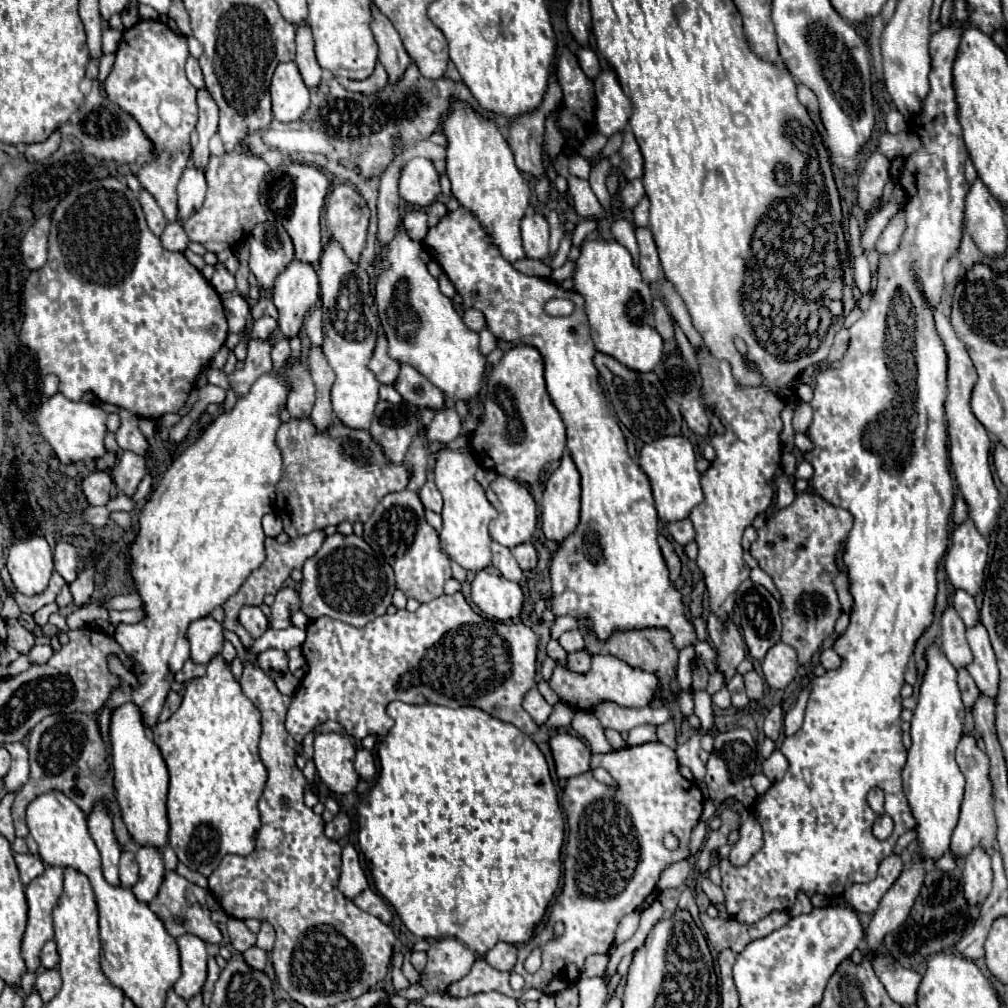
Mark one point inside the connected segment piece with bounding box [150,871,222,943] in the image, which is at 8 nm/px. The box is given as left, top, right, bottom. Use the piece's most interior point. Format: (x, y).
(180, 905)

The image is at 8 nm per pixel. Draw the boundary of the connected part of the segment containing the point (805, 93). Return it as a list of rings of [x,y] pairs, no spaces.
[[[798,85],[798,99],[800,103],[810,111],[810,113],[816,113],[818,111],[818,101],[816,101],[816,95],[804,87],[804,85]]]

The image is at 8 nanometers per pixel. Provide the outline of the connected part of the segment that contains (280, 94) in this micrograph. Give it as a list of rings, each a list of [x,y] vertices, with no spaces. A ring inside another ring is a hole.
[[[286,61],[276,67],[270,85],[270,95],[272,95],[272,113],[282,123],[298,121],[304,109],[308,109],[310,101],[308,87],[304,85],[302,75],[294,61]]]

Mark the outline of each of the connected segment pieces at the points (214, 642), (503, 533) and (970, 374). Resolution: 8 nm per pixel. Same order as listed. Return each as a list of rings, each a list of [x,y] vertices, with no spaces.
[[[202,617],[190,623],[186,637],[190,641],[190,659],[196,663],[208,663],[212,657],[222,653],[222,625],[212,617]]]
[[[498,477],[490,485],[490,493],[496,495],[492,505],[498,511],[498,517],[490,521],[490,537],[508,549],[532,539],[538,509],[530,491],[518,481]]]
[[[930,307],[934,315],[934,325],[936,331],[944,343],[946,355],[948,355],[948,397],[946,397],[946,419],[948,419],[948,439],[950,439],[950,461],[952,461],[952,471],[958,481],[958,487],[966,499],[968,513],[974,519],[976,527],[980,533],[988,535],[992,527],[996,525],[996,517],[1000,513],[1000,493],[994,487],[990,465],[988,465],[988,451],[990,451],[990,437],[988,431],[982,427],[982,423],[974,417],[970,411],[970,393],[976,383],[976,369],[972,365],[972,359],[968,357],[968,351],[956,337],[950,321],[946,315],[942,315],[938,309]]]

